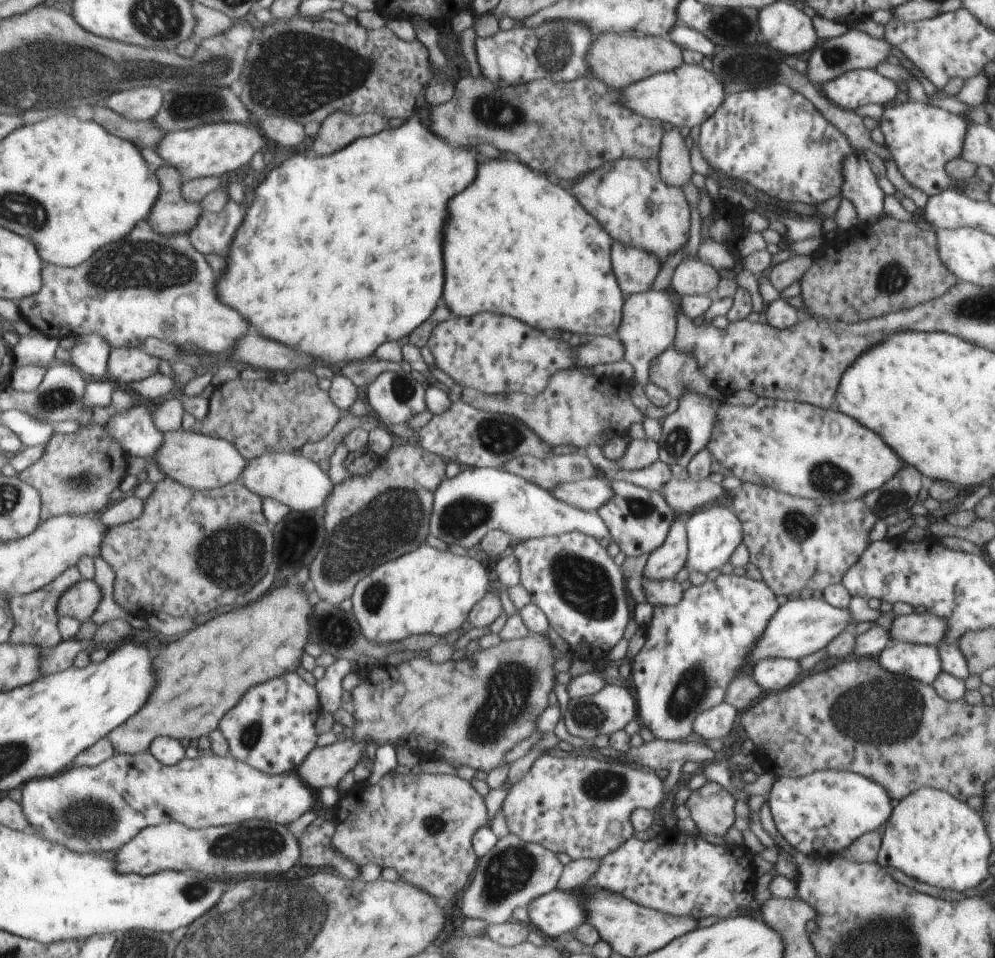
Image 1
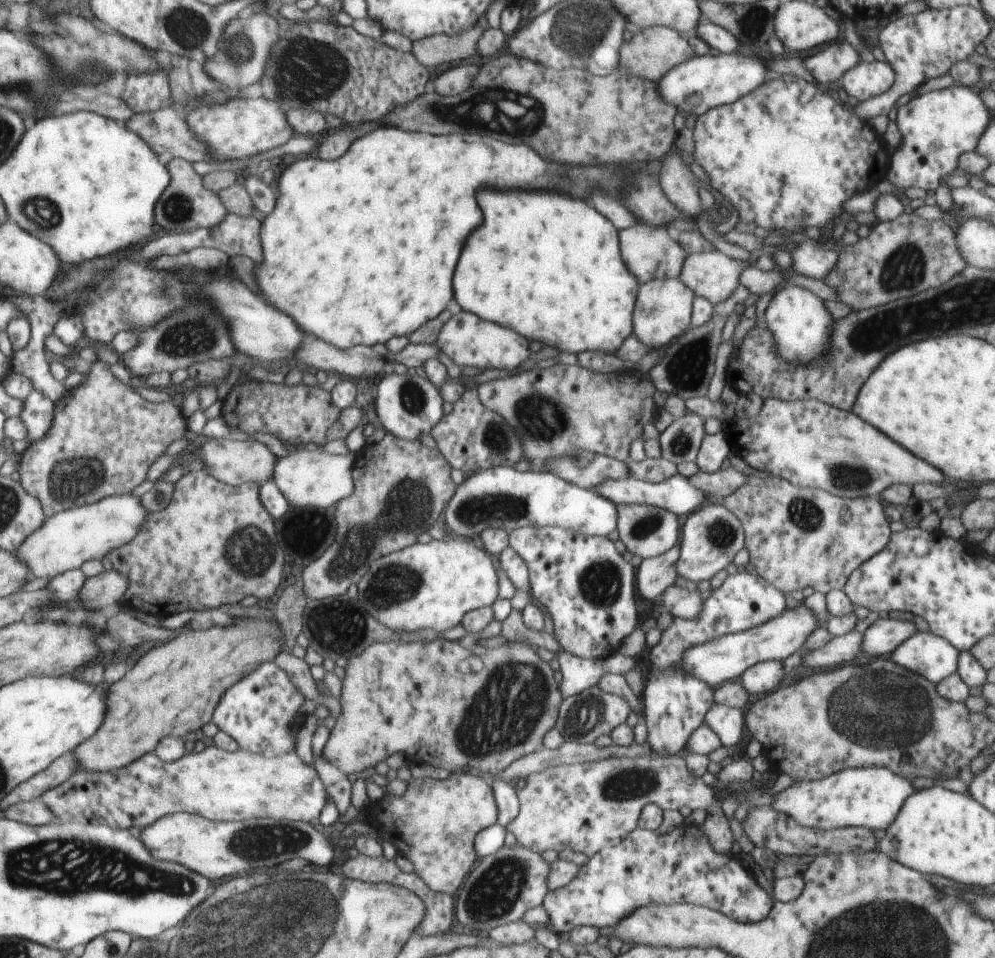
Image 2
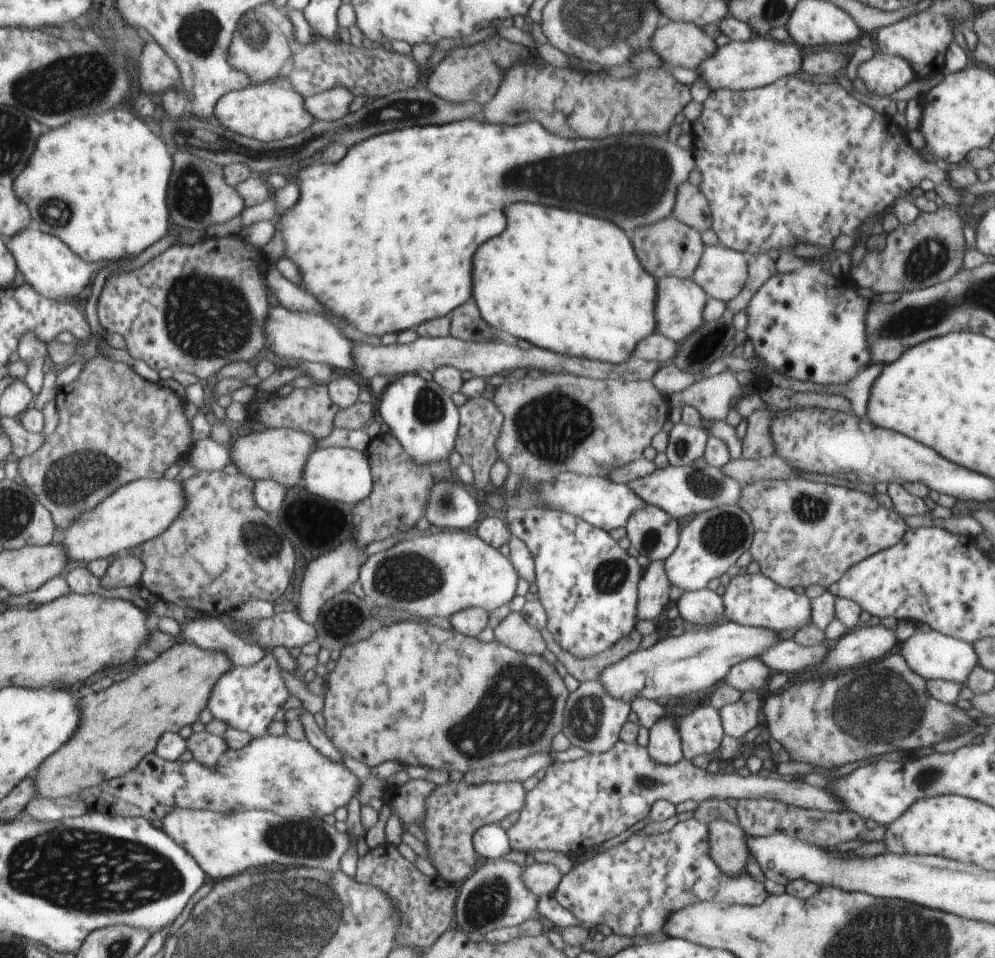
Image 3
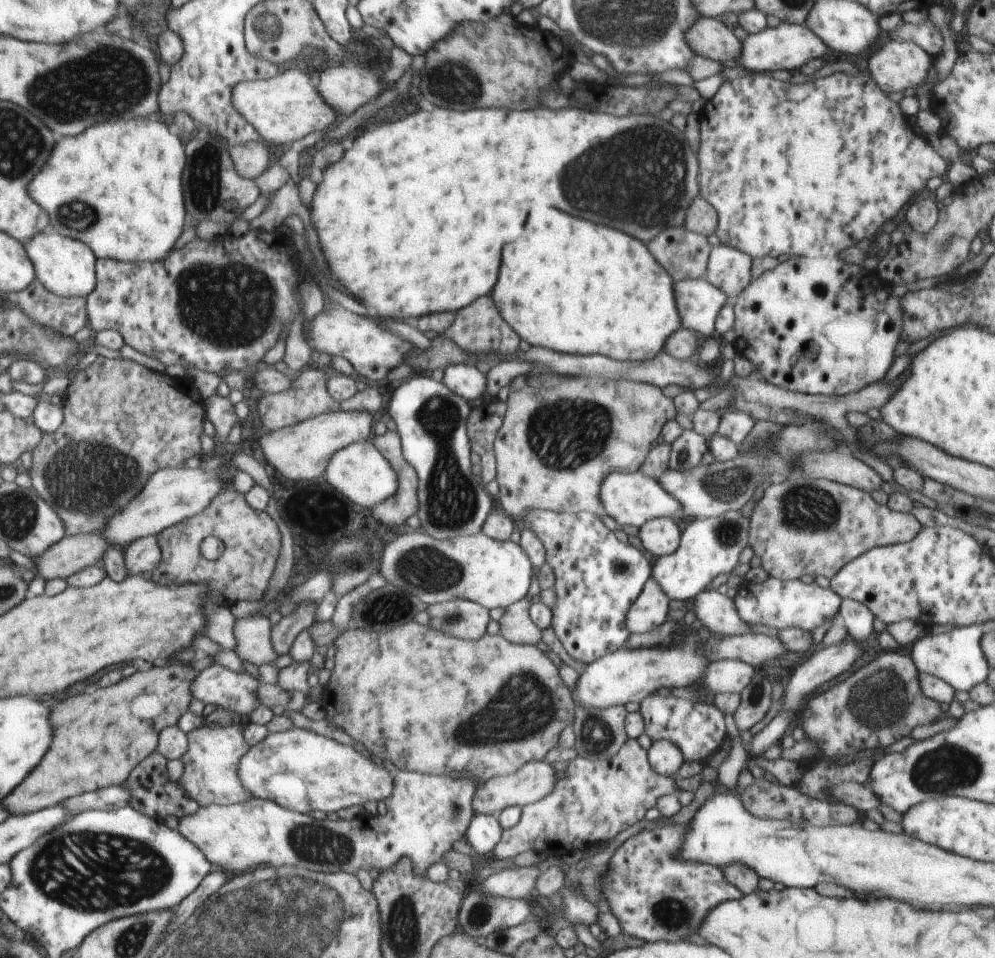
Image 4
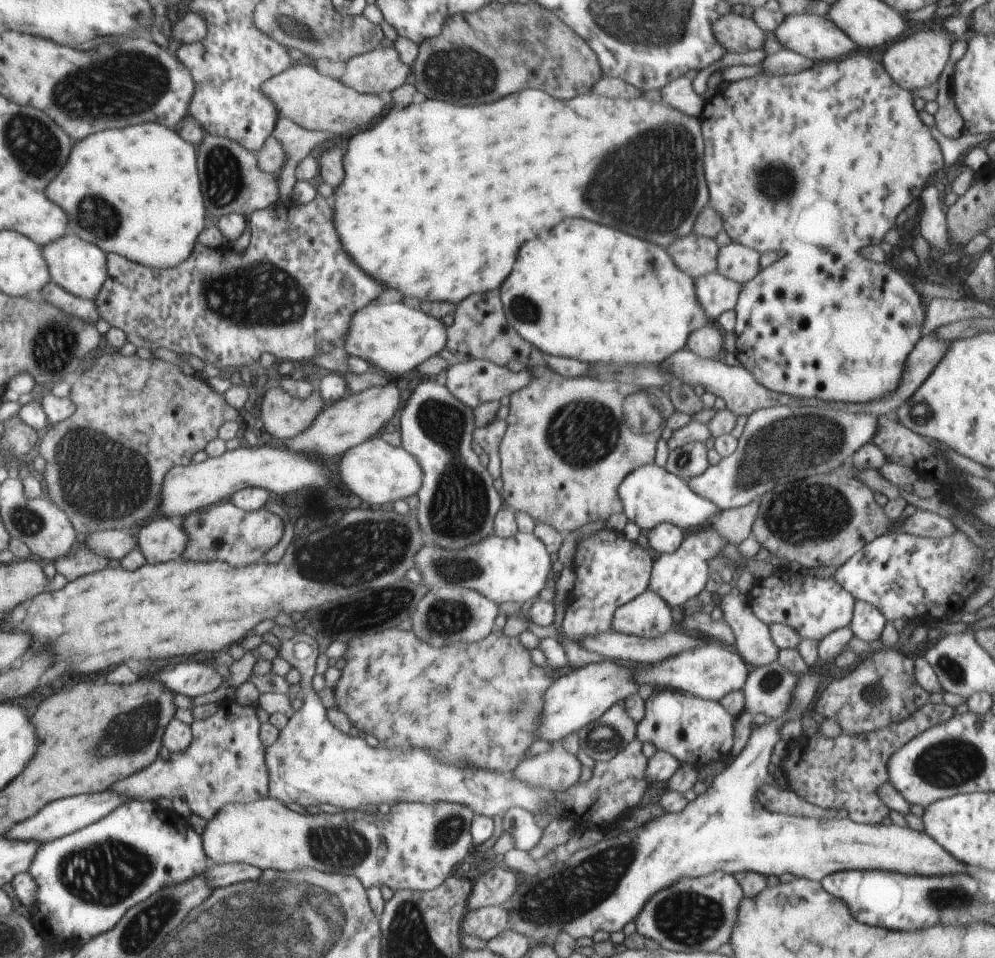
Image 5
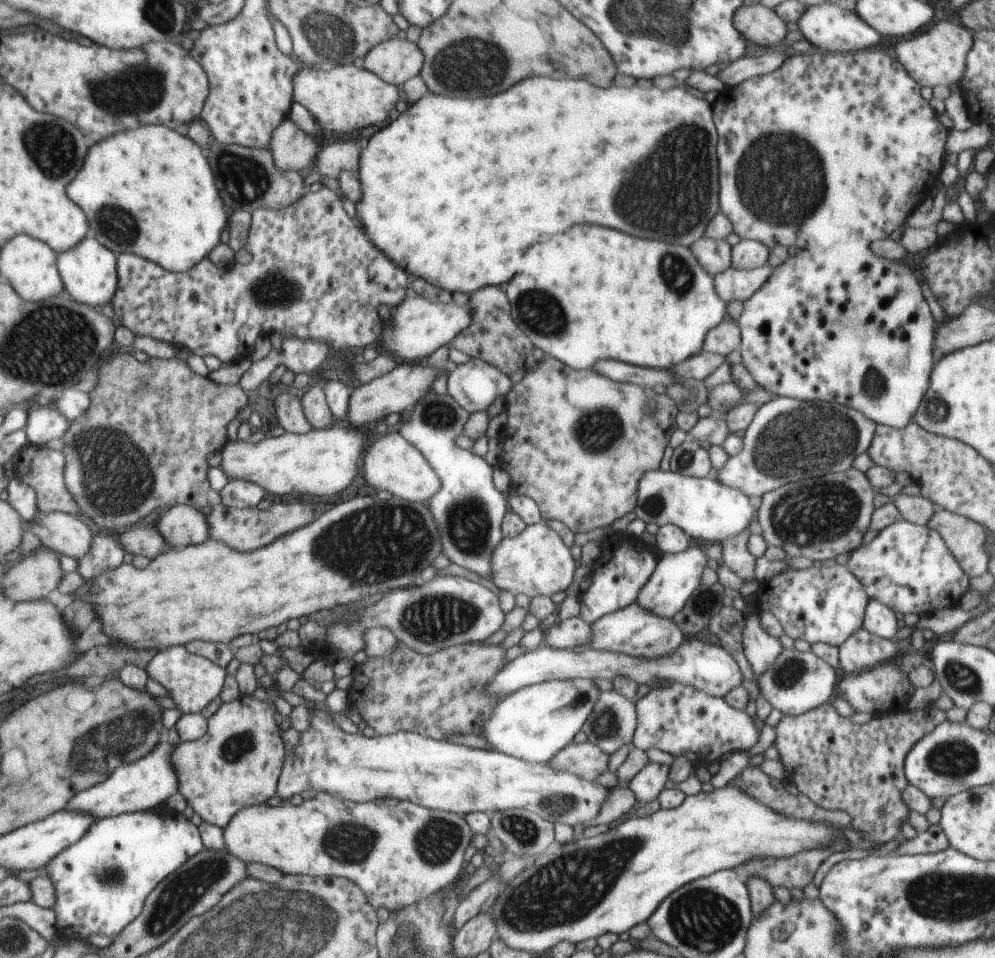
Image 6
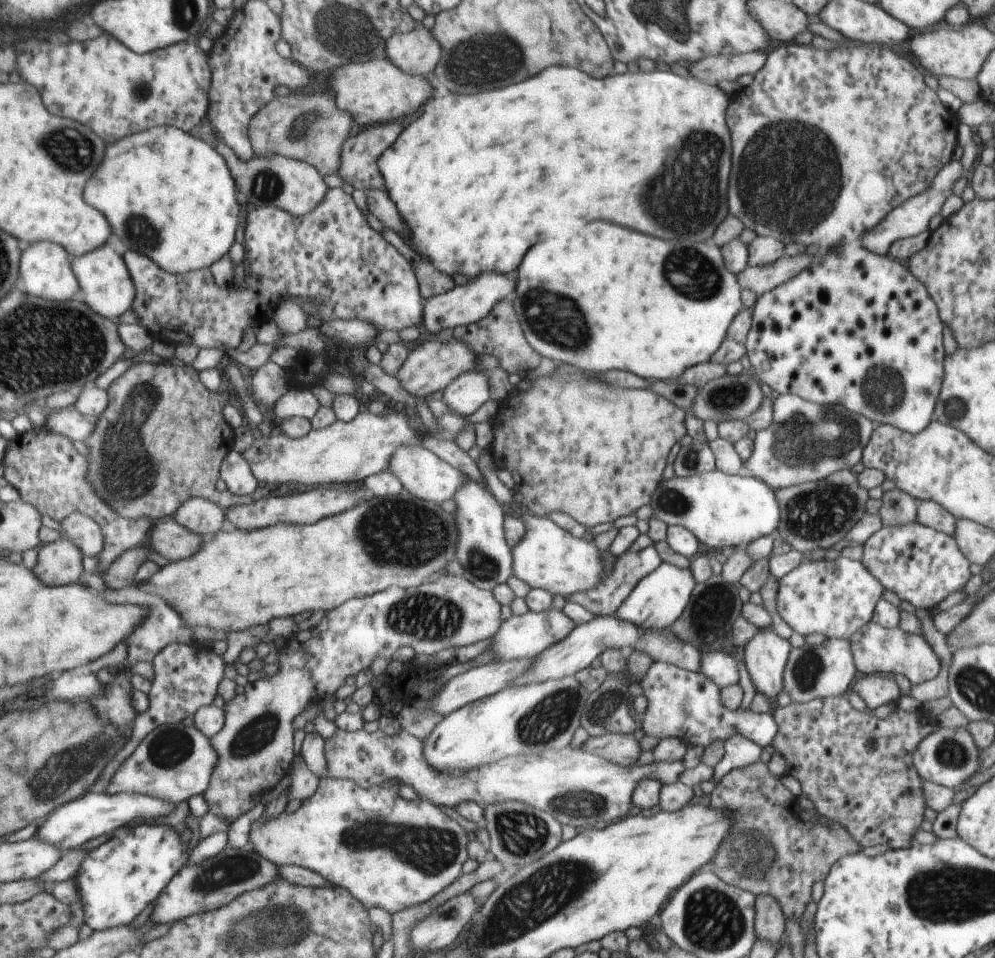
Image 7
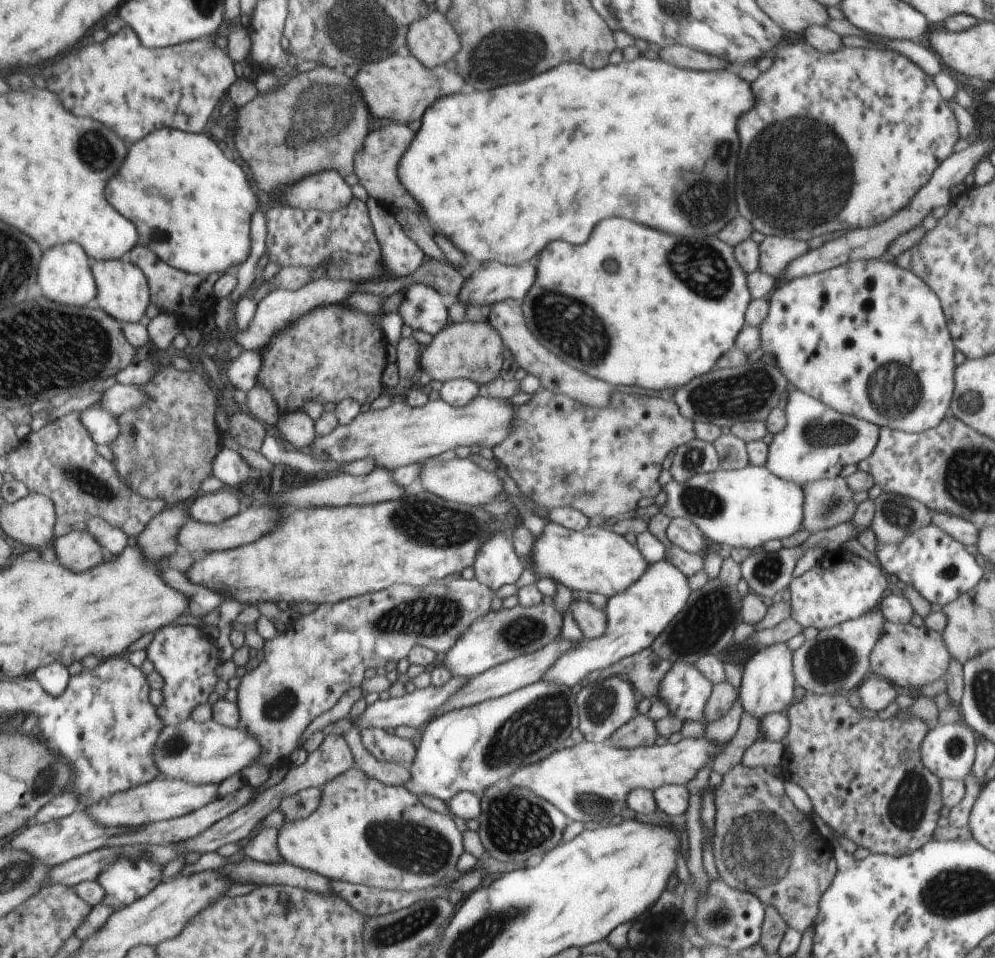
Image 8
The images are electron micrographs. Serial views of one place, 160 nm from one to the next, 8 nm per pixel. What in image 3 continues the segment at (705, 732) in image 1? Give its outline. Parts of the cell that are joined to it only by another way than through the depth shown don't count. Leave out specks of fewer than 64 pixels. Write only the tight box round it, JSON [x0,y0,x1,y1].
[718,690,764,738]

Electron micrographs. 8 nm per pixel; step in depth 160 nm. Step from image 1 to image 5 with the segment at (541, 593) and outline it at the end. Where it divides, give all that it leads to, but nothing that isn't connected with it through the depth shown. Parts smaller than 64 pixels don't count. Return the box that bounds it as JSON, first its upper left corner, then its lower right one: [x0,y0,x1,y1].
[561,527,653,642]

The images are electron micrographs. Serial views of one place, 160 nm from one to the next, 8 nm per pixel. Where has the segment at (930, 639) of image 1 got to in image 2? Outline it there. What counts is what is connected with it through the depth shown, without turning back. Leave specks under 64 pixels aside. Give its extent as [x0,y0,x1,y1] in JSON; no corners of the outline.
[861,618,919,660]

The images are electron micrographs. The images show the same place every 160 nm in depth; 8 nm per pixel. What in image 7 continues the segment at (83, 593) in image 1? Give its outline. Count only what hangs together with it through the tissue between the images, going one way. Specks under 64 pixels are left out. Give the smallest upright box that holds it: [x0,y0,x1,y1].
[173,497,227,538]

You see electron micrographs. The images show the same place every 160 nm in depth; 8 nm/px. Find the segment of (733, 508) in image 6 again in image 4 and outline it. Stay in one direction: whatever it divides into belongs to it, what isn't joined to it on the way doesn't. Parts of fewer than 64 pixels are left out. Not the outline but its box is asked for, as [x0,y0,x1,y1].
[599,471,684,528]

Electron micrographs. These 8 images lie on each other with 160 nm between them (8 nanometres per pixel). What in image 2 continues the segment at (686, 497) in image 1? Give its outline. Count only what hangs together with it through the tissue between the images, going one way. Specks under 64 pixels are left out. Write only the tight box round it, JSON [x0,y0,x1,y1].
[690,467,746,501]

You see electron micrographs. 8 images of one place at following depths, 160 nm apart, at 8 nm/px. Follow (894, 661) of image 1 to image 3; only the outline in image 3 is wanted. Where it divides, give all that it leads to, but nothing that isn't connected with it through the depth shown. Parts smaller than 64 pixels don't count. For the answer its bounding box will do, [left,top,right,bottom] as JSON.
[900,629,979,685]

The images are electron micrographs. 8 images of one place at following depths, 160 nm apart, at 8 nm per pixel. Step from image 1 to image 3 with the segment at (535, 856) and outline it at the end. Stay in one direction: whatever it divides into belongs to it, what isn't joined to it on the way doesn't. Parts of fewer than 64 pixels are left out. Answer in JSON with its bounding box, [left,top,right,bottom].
[455,858,537,935]

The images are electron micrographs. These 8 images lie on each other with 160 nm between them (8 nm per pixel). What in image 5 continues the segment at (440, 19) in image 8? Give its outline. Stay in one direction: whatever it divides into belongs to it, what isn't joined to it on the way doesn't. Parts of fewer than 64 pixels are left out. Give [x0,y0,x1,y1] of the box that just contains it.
[339,44,411,95]

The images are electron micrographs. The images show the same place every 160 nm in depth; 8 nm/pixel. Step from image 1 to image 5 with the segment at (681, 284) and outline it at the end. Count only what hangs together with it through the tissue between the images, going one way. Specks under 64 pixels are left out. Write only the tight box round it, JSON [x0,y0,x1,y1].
[716,242,762,285]

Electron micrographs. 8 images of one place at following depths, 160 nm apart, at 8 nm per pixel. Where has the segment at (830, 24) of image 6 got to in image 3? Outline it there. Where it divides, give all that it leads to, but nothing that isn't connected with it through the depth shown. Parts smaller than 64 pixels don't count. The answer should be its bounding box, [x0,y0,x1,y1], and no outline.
[698,35,802,90]

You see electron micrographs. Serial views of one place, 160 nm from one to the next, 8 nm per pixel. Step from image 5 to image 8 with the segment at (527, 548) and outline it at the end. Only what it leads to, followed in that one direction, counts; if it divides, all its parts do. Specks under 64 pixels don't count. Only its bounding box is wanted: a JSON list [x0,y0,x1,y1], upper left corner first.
[528,520,650,597]

